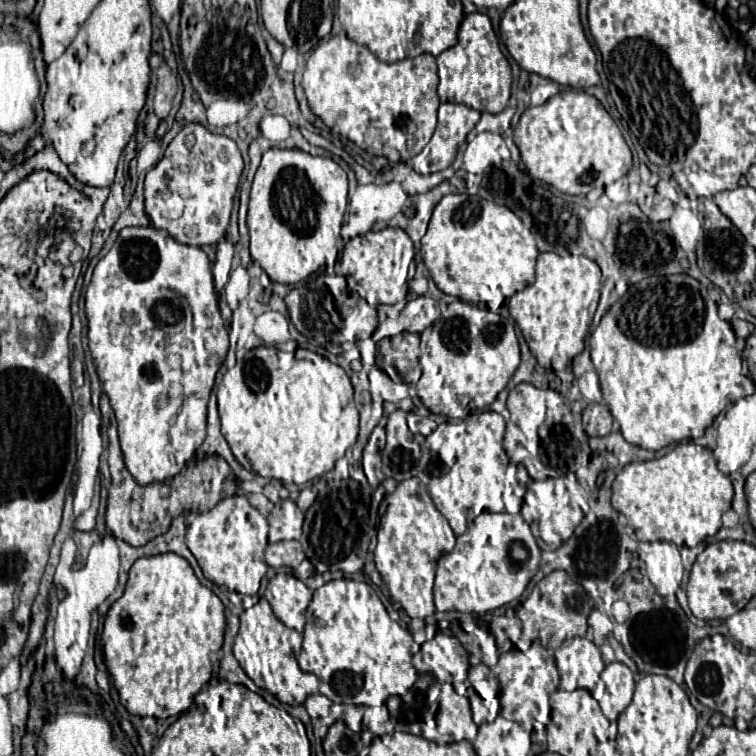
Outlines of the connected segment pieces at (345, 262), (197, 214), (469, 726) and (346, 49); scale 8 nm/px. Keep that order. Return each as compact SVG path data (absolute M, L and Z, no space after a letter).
M399 227L369 231L353 237L335 265L335 273L344 276L349 291L357 292L371 306L393 305L407 297L408 282L415 275L414 245L409 235Z
M189 123L169 143L163 159L145 175L145 213L155 229L167 231L179 243L197 247L215 245L223 239L229 227L229 217L241 173L243 173L243 159L235 141L231 141L225 135L211 133L199 123Z
M449 683L441 685L439 707L433 717L437 729L437 743L453 743L468 740L473 742L477 737L478 726L471 719L469 699L455 693Z
M345 33L319 43L319 47L307 59L307 67L303 73L303 89L311 111L321 117L331 131L347 137L367 153L387 157L393 163L415 157L429 143L437 125L437 83L439 75L433 55L423 53L413 59L383 63L367 47L357 45Z

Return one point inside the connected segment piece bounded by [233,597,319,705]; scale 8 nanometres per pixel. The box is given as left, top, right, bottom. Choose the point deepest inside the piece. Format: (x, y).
(267, 650)

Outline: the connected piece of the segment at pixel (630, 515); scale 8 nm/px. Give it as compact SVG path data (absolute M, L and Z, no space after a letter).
M685 441L659 459L625 465L613 481L611 505L625 515L618 519L627 519L639 541L661 538L677 546L695 547L721 529L721 517L731 507L731 499L731 479L717 469L713 451Z

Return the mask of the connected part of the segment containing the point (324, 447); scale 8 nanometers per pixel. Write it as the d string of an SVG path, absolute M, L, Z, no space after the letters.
M261 345L247 351L245 357L225 373L223 383L217 391L217 401L221 431L237 461L245 469L253 469L261 477L279 479L283 485L303 485L331 471L335 461L355 445L359 435L359 411L353 401L351 379L339 365L309 349L295 351L295 361L289 371L283 371L279 367L275 347Z

